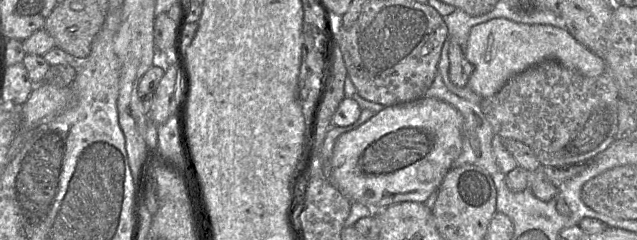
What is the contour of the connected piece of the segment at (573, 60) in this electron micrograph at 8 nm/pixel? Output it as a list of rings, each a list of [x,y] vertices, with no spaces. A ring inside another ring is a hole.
[[[506,18],[491,19],[472,27],[465,58],[473,67],[468,87],[481,99],[496,94],[513,75],[545,60],[556,60],[589,77],[606,71],[605,61],[579,43],[566,28],[516,23]]]

